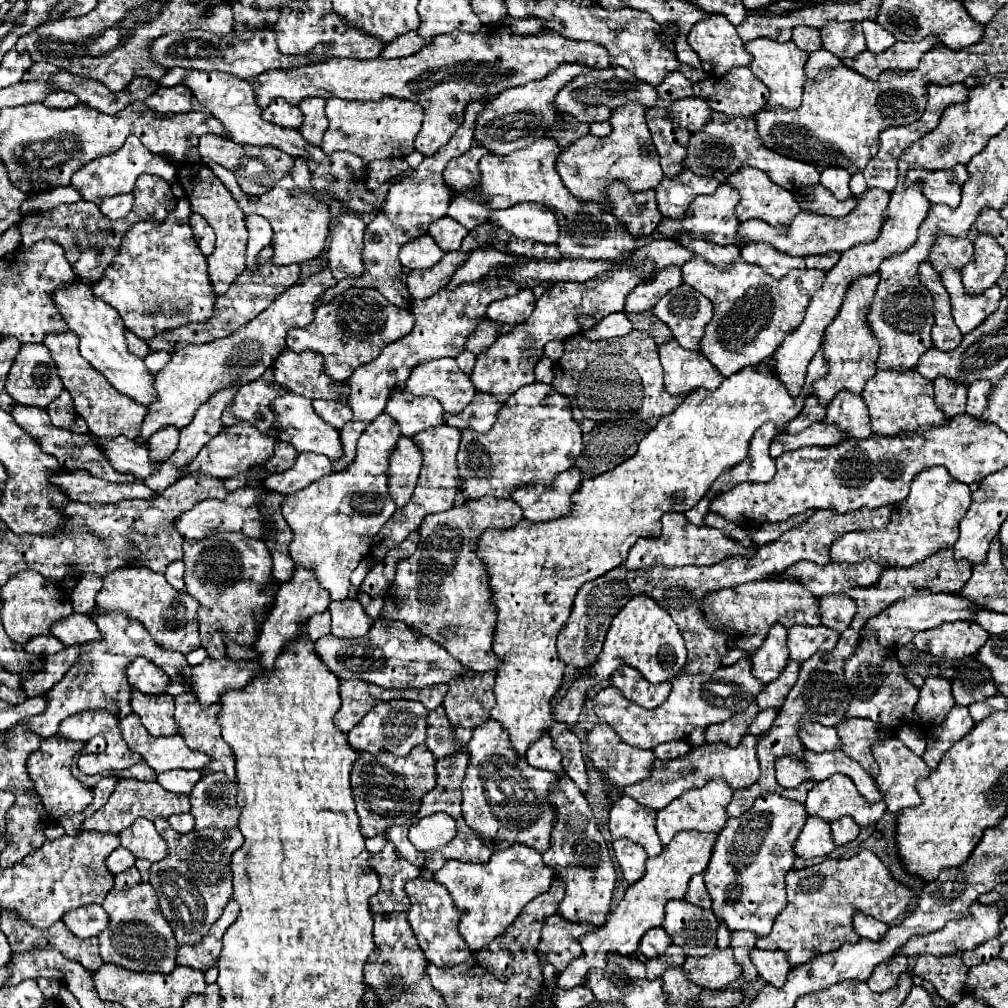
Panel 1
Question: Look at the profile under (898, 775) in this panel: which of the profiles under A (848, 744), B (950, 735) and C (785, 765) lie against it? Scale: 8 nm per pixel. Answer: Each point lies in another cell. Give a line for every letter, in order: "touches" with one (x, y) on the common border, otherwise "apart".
A: touches (873, 755)
B: touches (925, 763)
C: touches (878, 788)

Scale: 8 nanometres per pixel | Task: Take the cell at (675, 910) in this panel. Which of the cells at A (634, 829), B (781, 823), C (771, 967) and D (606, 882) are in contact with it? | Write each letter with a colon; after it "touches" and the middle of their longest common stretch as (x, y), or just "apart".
A: apart
B: touches (715, 915)
C: apart
D: apart

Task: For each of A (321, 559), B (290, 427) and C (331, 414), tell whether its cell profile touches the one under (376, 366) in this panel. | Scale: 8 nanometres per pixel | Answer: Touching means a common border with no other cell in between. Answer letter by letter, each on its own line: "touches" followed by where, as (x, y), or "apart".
A: touches (356, 443)
B: touches (342, 446)
C: touches (352, 415)

